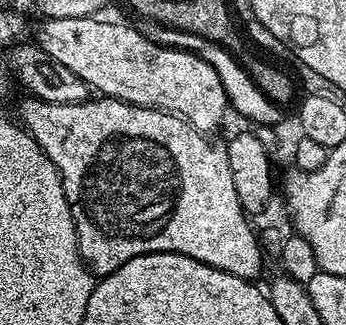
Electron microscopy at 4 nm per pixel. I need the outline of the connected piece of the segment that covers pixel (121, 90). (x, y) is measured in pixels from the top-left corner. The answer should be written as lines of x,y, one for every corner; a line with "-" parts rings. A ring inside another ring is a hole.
100,16
83,19
46,17
37,29
36,44
47,51
55,63
63,63
63,67
75,71
75,75
100,96
148,109
162,109
165,113
184,117
199,132
213,135
224,123
225,112
229,113
231,109
214,67
197,54
152,42
140,28
101,20

